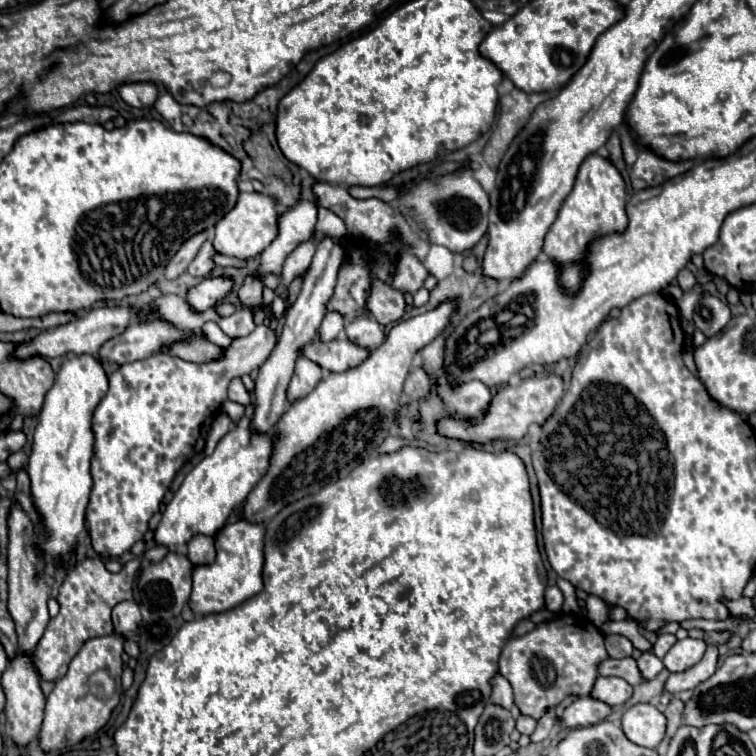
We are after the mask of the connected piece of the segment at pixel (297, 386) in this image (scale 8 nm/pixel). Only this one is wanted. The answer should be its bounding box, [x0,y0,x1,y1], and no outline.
[288,356,322,402]

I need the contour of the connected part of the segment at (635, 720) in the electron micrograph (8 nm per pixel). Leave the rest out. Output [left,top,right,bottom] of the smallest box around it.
[622,704,666,748]

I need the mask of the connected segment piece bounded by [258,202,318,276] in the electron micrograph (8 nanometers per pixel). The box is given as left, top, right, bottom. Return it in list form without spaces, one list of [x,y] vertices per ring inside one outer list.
[[[300,202],[278,216],[278,236],[262,252],[258,268],[260,276],[268,272],[278,274],[284,264],[284,258],[296,248],[296,244],[314,238],[316,210],[318,208],[314,202]]]

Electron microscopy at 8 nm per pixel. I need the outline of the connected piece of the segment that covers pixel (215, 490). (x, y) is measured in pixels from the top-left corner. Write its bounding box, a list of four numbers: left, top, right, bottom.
[154,418,272,548]

